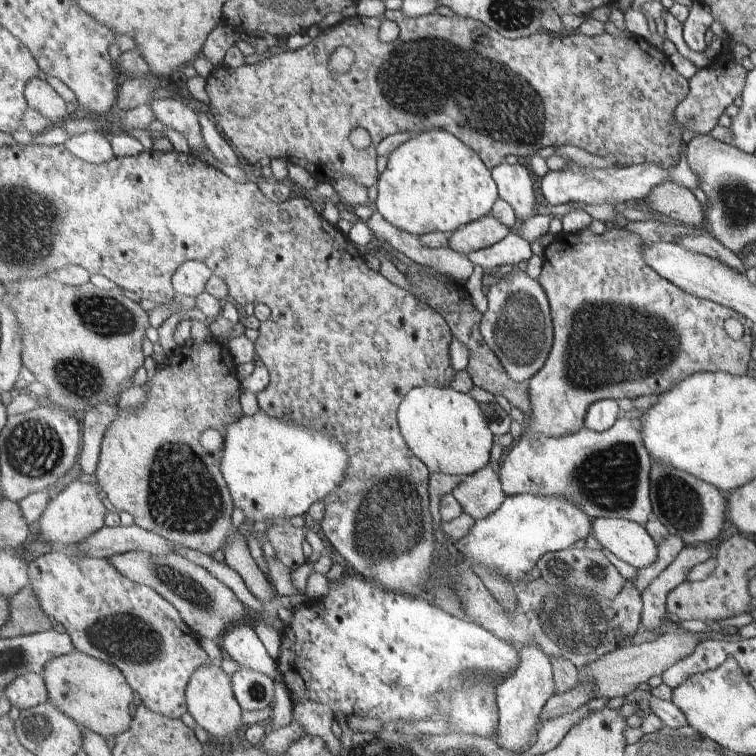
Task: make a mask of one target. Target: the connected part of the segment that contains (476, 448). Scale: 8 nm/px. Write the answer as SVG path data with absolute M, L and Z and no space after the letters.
M432 385L413 388L413 391L405 396L404 403L398 409L398 424L409 448L428 466L431 474L444 473L451 477L454 475L468 477L489 465L494 434L489 428L488 418L479 401L469 393L457 392L455 388Z

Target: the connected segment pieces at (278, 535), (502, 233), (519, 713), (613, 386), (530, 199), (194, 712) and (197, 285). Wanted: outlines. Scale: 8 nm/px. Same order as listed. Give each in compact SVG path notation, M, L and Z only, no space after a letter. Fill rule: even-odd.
M287 522L273 524L264 532L268 542L273 546L276 557L291 571L297 570L306 563L303 542L309 531L306 526L295 528Z
M490 213L451 233L450 248L459 253L469 254L498 244L510 233L510 228Z
M523 644L520 652L519 668L511 676L503 678L497 689L500 728L496 743L513 754L527 752L537 742L543 706L557 693L552 660L541 646Z
M608 225L608 229L602 235L594 235L588 230L581 231L579 234L565 233L549 244L545 249L543 257L545 264L543 273L538 276L537 280L544 286L554 321L554 344L552 352L549 354L545 367L537 372L533 379L529 380L529 396L531 396L531 415L526 417L531 432L547 436L547 438L559 438L559 436L569 436L580 432L581 428L586 427L586 417L589 408L594 403L602 399L613 399L618 402L621 399L635 399L640 396L651 396L651 394L662 394L676 387L677 384L685 381L689 376L696 375L699 372L727 372L734 376L746 375L749 364L749 354L751 354L751 332L749 326L751 322L743 316L737 316L735 312L725 312L725 306L715 303L713 300L698 298L689 292L685 292L660 276L657 271L653 270L645 260L644 246L650 242L641 240L637 234L629 234L624 228L617 228L614 225ZM730 330L737 333L731 336Z
M505 161L492 166L492 176L500 192L500 199L511 204L522 222L535 215L535 184L529 168L523 164L507 164Z
M223 658L213 660L207 666L201 666L189 682L186 700L188 713L196 724L205 730L211 739L220 744L234 740L235 734L241 728L241 712L243 709L233 692L232 678L223 670L221 661Z
M193 260L181 264L181 268L173 276L172 284L176 294L197 298L206 292L212 276L212 269L205 262Z

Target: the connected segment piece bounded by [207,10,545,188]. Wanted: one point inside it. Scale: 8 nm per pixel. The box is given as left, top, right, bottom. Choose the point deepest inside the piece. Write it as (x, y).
(292, 107)

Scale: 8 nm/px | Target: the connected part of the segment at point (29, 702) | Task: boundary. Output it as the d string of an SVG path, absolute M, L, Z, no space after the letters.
M35 672L19 676L5 690L5 696L9 698L11 706L19 708L20 711L45 704L50 700L44 676Z

